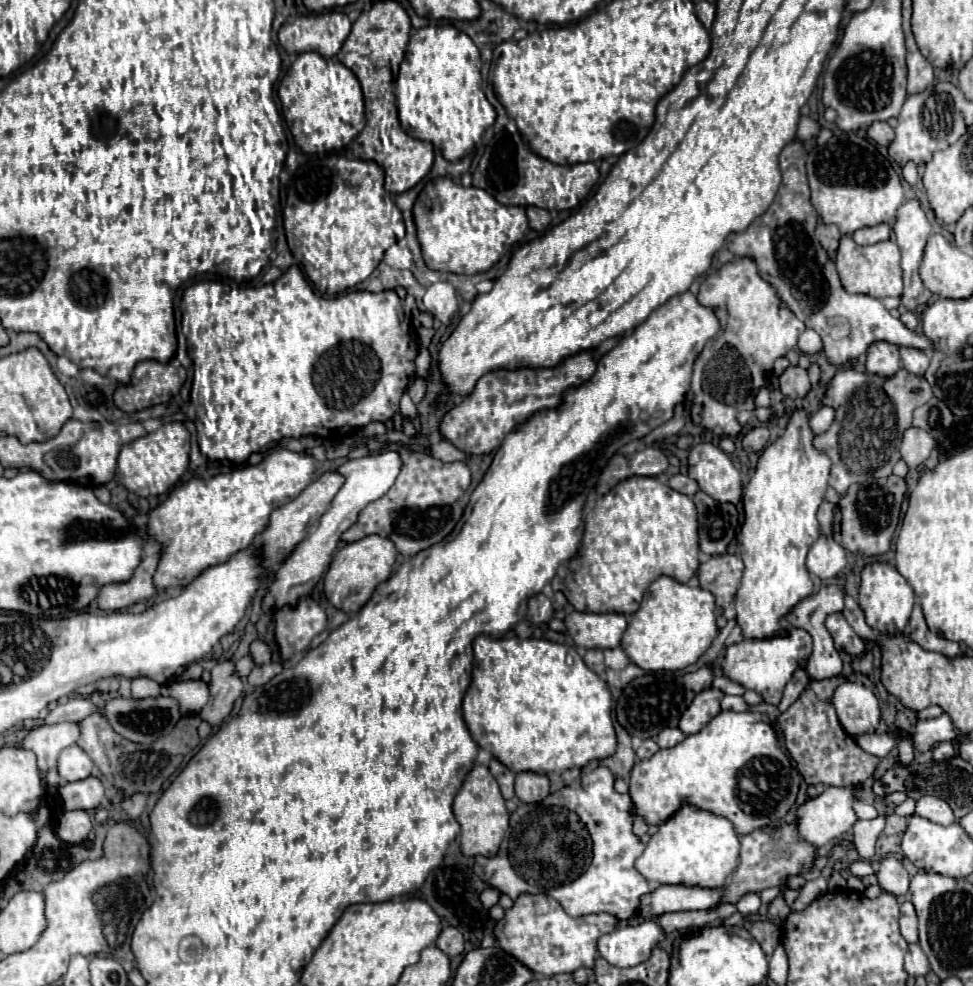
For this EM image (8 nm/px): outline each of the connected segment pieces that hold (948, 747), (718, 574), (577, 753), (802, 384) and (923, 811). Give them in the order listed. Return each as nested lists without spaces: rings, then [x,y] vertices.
[[[942,742],[942,744],[938,744],[938,746],[932,748],[932,760],[936,760],[936,762],[950,760],[954,756],[956,756],[956,750],[954,750],[954,746],[950,742]]]
[[[734,554],[712,556],[698,568],[700,588],[716,596],[716,606],[726,608],[736,596],[742,570],[744,570],[742,560]]]
[[[478,636],[474,640],[474,668],[472,668],[472,682],[470,688],[464,696],[464,720],[468,724],[468,730],[472,734],[472,738],[476,740],[476,744],[484,750],[488,750],[496,760],[500,760],[506,768],[510,768],[512,772],[536,772],[536,774],[562,774],[564,770],[570,768],[584,768],[590,760],[602,760],[608,758],[616,752],[616,732],[612,726],[612,694],[610,688],[604,680],[600,680],[598,674],[594,674],[582,660],[582,656],[578,656],[574,646],[566,646],[566,644],[556,644],[550,640],[534,640],[534,638],[526,638],[520,640],[516,636],[506,636],[500,640],[492,640],[488,636]]]
[[[790,366],[782,376],[780,376],[780,392],[790,398],[806,398],[810,392],[810,380],[808,372],[800,366]]]
[[[922,796],[916,800],[916,816],[928,818],[930,822],[936,824],[952,824],[954,814],[950,812],[950,806],[944,800],[938,800],[936,796]]]

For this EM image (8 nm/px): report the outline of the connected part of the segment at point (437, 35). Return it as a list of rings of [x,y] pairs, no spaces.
[[[452,24],[444,26],[426,26],[420,28],[408,44],[406,58],[400,64],[400,72],[396,78],[396,107],[400,112],[402,128],[418,140],[432,142],[446,160],[456,162],[474,150],[474,144],[480,140],[484,130],[494,124],[496,112],[488,104],[482,92],[482,78],[480,78],[480,52],[476,44],[470,40],[468,34],[460,32]]]

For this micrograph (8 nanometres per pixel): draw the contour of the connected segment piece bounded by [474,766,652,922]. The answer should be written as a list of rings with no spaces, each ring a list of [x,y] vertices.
[[[600,766],[538,804],[518,804],[510,814],[510,828],[500,852],[494,858],[476,858],[474,872],[512,900],[524,892],[544,892],[558,900],[572,918],[606,912],[624,922],[638,912],[640,896],[652,890],[634,868],[644,844],[632,834],[630,810],[630,796],[618,794],[612,772]]]

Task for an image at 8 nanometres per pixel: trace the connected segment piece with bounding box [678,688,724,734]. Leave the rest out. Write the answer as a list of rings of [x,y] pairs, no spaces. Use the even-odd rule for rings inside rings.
[[[708,688],[696,694],[688,710],[682,714],[678,728],[684,734],[696,734],[700,732],[714,716],[720,714],[720,700],[724,698],[724,692],[718,688]]]

